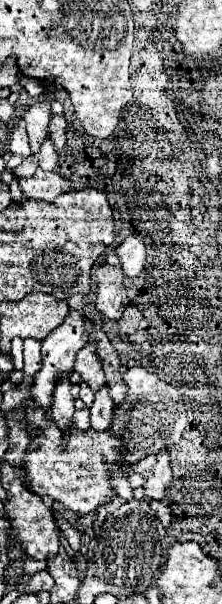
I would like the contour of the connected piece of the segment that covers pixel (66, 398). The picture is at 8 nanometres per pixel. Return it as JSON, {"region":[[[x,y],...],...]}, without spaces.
{"region":[[[58,377],[58,385],[54,387],[54,397],[52,397],[52,419],[58,423],[58,427],[64,431],[72,425],[72,415],[74,415],[74,399],[70,395],[70,379]]]}

